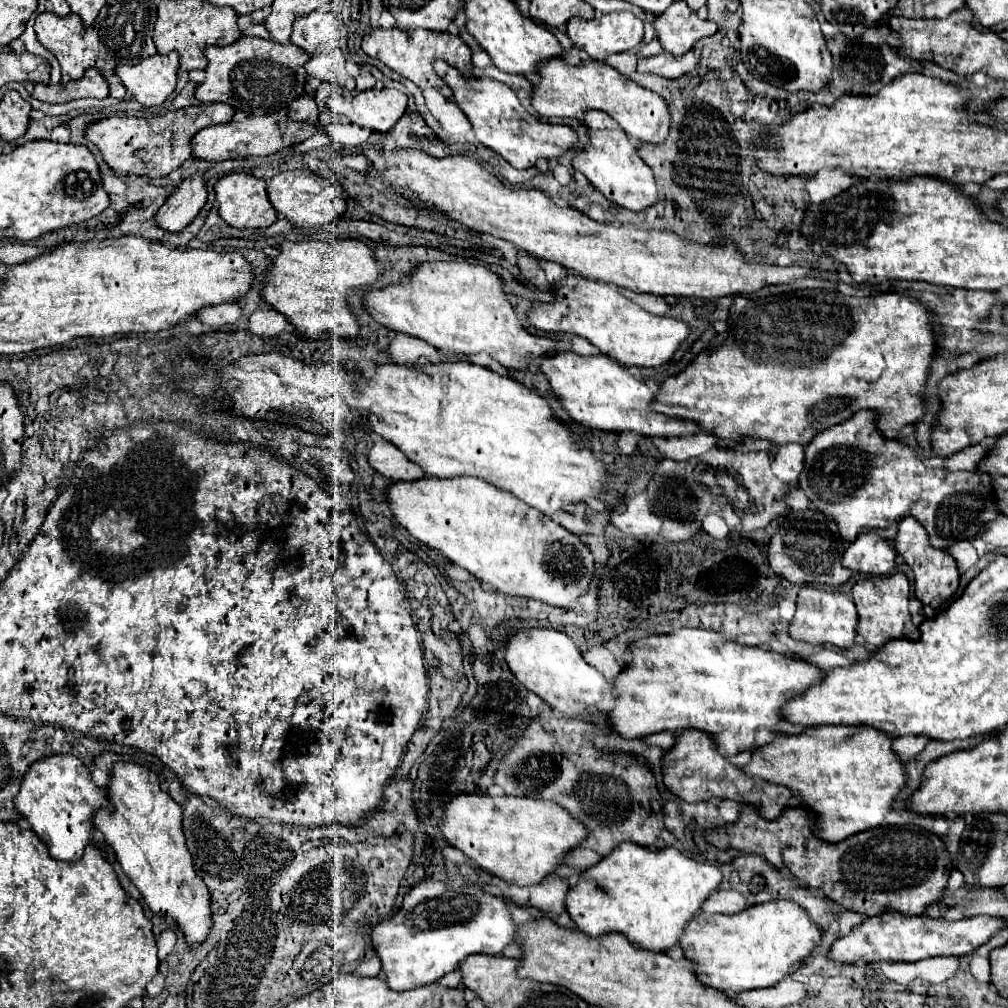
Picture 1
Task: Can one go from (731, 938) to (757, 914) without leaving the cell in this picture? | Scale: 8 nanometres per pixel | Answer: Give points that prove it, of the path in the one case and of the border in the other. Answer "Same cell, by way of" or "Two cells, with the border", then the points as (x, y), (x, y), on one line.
Same cell, by way of (750, 935)

